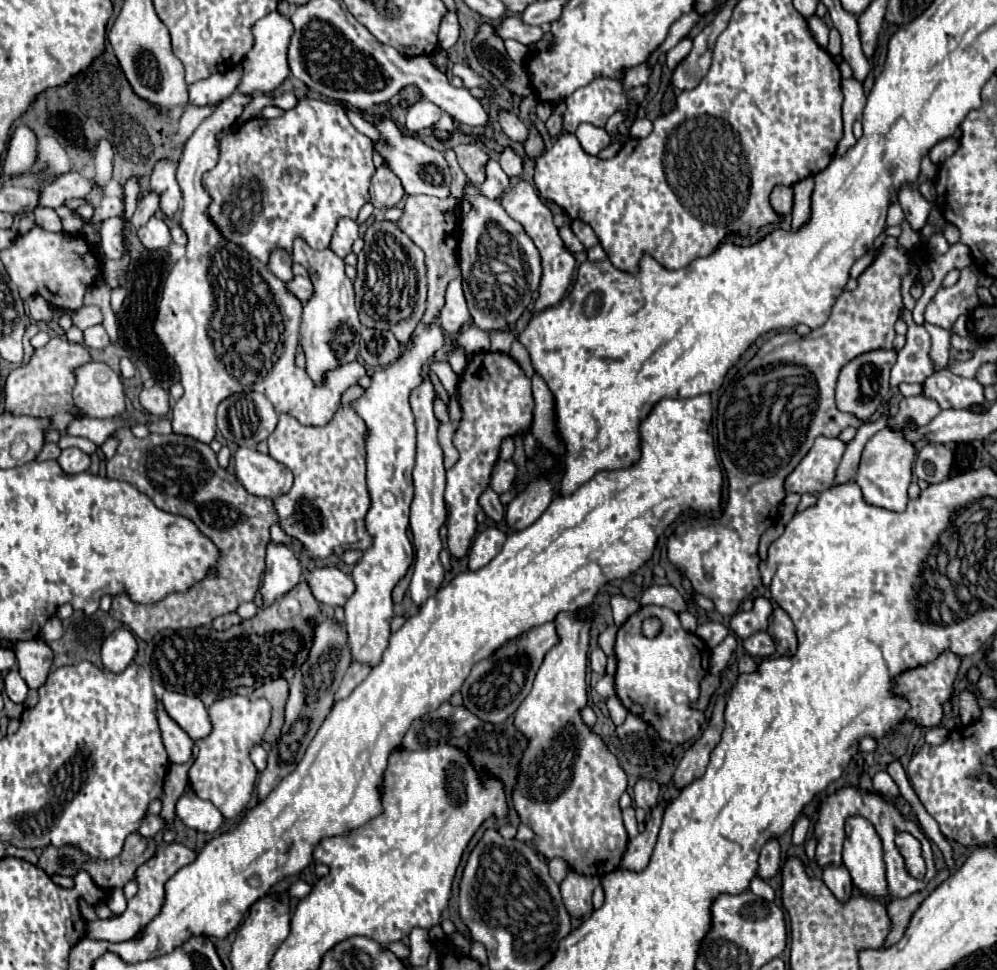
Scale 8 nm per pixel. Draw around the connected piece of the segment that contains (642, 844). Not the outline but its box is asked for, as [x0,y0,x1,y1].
[622,801,666,871]

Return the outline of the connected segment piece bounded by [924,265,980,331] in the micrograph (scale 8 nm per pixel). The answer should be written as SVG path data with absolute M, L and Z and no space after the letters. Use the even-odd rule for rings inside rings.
M974 265L964 267L956 285L938 289L938 293L932 297L932 301L924 311L924 319L932 325L950 331L960 315L972 313L974 307L978 305L978 295L976 295L978 277L980 271Z

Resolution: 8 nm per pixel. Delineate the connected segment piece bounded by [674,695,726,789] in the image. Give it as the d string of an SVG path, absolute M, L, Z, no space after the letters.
M720 695L716 699L714 705L714 713L712 719L706 727L706 731L702 733L702 737L684 753L682 761L678 763L676 771L674 771L674 785L676 789L684 789L688 787L692 781L700 779L704 775L704 769L708 765L708 757L710 751L716 747L716 743L720 741L722 729L724 729L724 707L726 707L726 697Z

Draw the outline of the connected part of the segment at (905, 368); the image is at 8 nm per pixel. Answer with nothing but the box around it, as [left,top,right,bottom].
[890,309,934,387]

